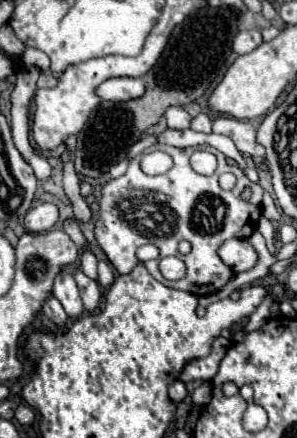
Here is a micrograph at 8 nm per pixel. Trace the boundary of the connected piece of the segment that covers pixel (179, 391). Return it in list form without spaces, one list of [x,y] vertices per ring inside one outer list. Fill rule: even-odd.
[[[177,379],[173,385],[169,385],[169,397],[171,397],[175,403],[181,403],[181,401],[185,399],[185,395],[187,395],[187,387],[185,387],[183,381]]]

